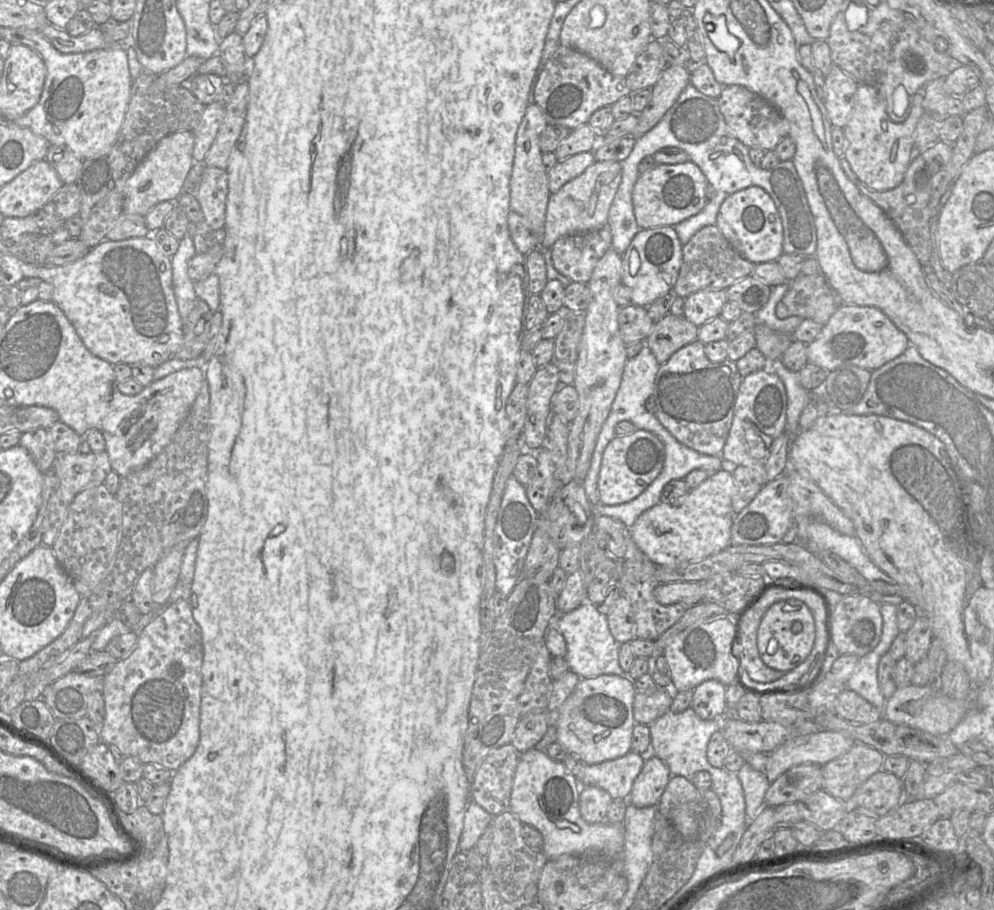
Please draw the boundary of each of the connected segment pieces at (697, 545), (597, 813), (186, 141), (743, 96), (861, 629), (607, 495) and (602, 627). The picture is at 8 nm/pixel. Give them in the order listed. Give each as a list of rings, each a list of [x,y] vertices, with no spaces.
[[[720,469],[678,501],[652,506],[629,527],[633,542],[657,566],[699,562],[718,553],[731,545],[734,487],[732,473]]]
[[[580,785],[579,810],[588,823],[607,821],[608,808],[613,801],[610,794],[601,787]]]
[[[177,131],[162,138],[138,164],[125,187],[123,212],[145,216],[156,204],[174,201],[183,192],[185,179],[194,163],[193,131]]]
[[[736,84],[724,85],[717,100],[719,109],[724,116],[725,122],[731,134],[747,147],[760,148],[765,151],[773,150],[783,138],[789,136],[789,123],[781,114],[779,109],[768,100],[747,89],[746,87]]]
[[[850,594],[844,596],[832,608],[829,601],[825,617],[827,648],[833,642],[840,655],[853,654],[862,657],[871,652],[878,644],[882,633],[880,605],[866,596]]]
[[[636,429],[634,432],[615,436],[606,446],[598,475],[600,503],[618,505],[640,495],[659,475],[665,462],[663,442],[652,432]]]
[[[586,600],[577,608],[558,614],[551,627],[556,627],[563,635],[567,644],[567,653],[564,658],[570,670],[580,678],[603,674],[628,677],[628,674],[619,665],[620,644],[613,638],[609,630],[607,617],[600,613],[591,602]]]

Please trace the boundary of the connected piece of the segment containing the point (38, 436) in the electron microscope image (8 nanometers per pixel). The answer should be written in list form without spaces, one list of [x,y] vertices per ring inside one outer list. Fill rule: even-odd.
[[[37,428],[23,433],[19,445],[28,451],[36,467],[43,474],[53,467],[58,454],[53,447],[48,429]]]

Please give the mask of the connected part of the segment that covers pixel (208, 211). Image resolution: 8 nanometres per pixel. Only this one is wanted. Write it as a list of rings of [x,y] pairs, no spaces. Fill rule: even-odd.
[[[205,166],[195,197],[204,215],[204,220],[213,230],[225,226],[228,173],[226,169]]]

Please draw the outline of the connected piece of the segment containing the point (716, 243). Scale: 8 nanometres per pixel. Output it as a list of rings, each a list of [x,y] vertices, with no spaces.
[[[716,225],[706,226],[683,245],[682,264],[673,292],[678,297],[686,298],[704,289],[726,290],[735,282],[751,275],[755,265],[729,243]]]

